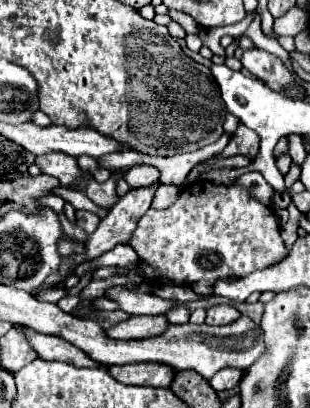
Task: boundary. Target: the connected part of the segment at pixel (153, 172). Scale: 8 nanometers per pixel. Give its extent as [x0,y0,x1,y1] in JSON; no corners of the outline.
[125,166,159,188]

